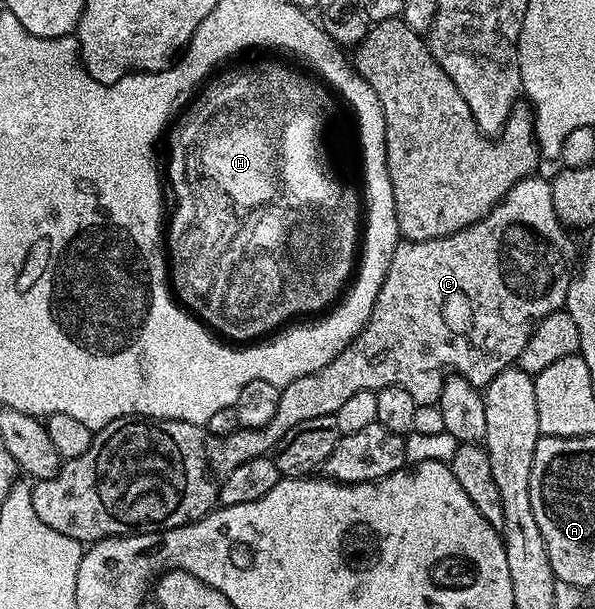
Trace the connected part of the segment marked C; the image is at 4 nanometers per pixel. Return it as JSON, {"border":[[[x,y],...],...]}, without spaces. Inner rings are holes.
{"border":[[[530,176],[519,180],[509,189],[507,196],[502,202],[499,202],[487,216],[483,216],[483,220],[479,220],[475,224],[471,224],[451,236],[432,238],[422,242],[398,241],[395,252],[391,256],[391,264],[387,268],[387,276],[379,288],[379,296],[375,300],[375,308],[371,308],[371,316],[367,320],[367,324],[359,332],[359,336],[354,338],[350,346],[343,348],[343,352],[339,352],[339,356],[335,356],[335,360],[331,360],[331,364],[327,364],[327,368],[323,368],[314,374],[299,376],[299,380],[291,380],[291,384],[280,387],[275,416],[271,416],[268,424],[254,430],[242,428],[227,436],[215,436],[205,426],[196,426],[190,422],[180,422],[174,418],[162,418],[160,420],[134,420],[129,416],[117,418],[111,424],[100,427],[94,433],[91,448],[87,452],[83,452],[83,456],[68,459],[61,469],[58,470],[55,478],[43,478],[34,481],[33,500],[36,515],[47,526],[57,529],[63,536],[73,537],[75,541],[82,544],[92,544],[98,542],[100,538],[112,538],[114,536],[159,534],[162,530],[188,526],[190,522],[197,522],[205,517],[210,510],[218,505],[219,495],[223,484],[227,480],[227,476],[231,476],[231,472],[235,472],[235,468],[239,468],[239,464],[247,464],[247,460],[266,457],[279,444],[279,440],[283,440],[283,436],[287,436],[287,432],[291,432],[291,428],[295,428],[295,424],[303,424],[303,420],[315,420],[315,416],[336,415],[337,409],[349,397],[355,396],[355,392],[360,390],[379,391],[388,386],[394,386],[395,388],[406,390],[410,394],[411,400],[415,400],[418,406],[436,406],[447,377],[447,372],[461,375],[462,378],[466,378],[475,387],[484,388],[488,386],[489,381],[495,376],[499,376],[501,370],[510,369],[516,363],[517,357],[520,356],[523,348],[527,346],[527,340],[531,340],[537,325],[548,314],[564,307],[569,286],[573,283],[575,277],[575,267],[579,262],[579,246],[577,250],[572,236],[569,235],[572,233],[570,233],[565,223],[561,221],[561,217],[555,212],[555,204],[551,196],[549,182],[546,179],[543,180],[537,177]]]}

